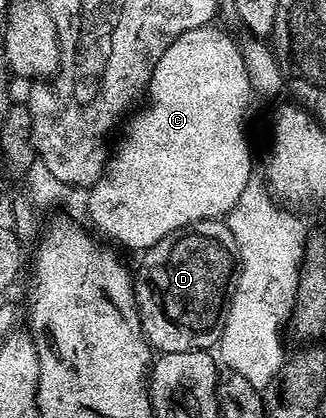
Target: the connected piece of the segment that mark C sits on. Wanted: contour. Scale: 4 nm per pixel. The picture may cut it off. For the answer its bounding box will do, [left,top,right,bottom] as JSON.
[87,27,254,251]

